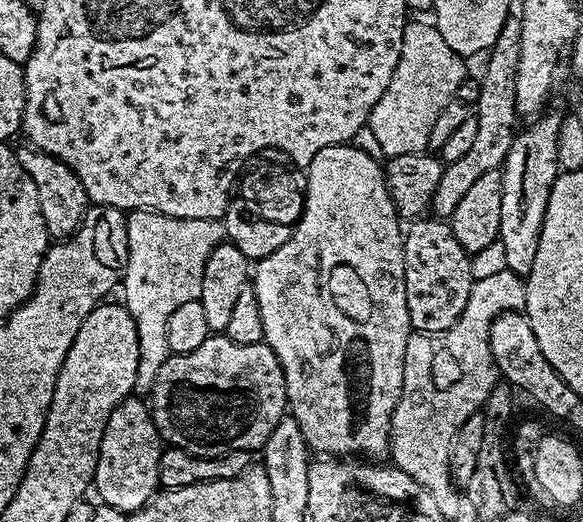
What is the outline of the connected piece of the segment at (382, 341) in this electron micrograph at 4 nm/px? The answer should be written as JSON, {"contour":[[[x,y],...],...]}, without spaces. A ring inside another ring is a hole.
{"contour":[[[347,142],[344,144],[337,144],[336,146],[328,146],[324,150],[317,152],[313,156],[308,165],[308,171],[305,173],[306,178],[306,202],[302,205],[302,216],[298,223],[294,225],[290,237],[282,243],[279,248],[275,248],[272,254],[268,254],[260,261],[257,261],[255,270],[252,272],[252,287],[256,294],[256,302],[260,306],[260,318],[262,319],[262,334],[265,343],[270,345],[270,349],[276,354],[276,358],[282,367],[282,373],[286,379],[286,399],[288,401],[289,411],[294,412],[294,420],[298,423],[298,428],[302,431],[302,436],[311,444],[312,447],[318,451],[318,454],[325,454],[330,458],[382,458],[382,456],[391,451],[390,447],[390,420],[394,416],[394,408],[398,405],[398,398],[402,394],[402,383],[404,382],[404,354],[408,346],[408,338],[412,335],[410,327],[410,319],[408,318],[408,302],[406,301],[406,287],[404,286],[404,250],[402,249],[402,237],[404,235],[403,225],[400,223],[398,209],[394,206],[394,199],[390,197],[390,191],[386,185],[386,174],[383,165],[379,163],[375,157],[368,155],[364,150],[354,147],[353,143]]]}

